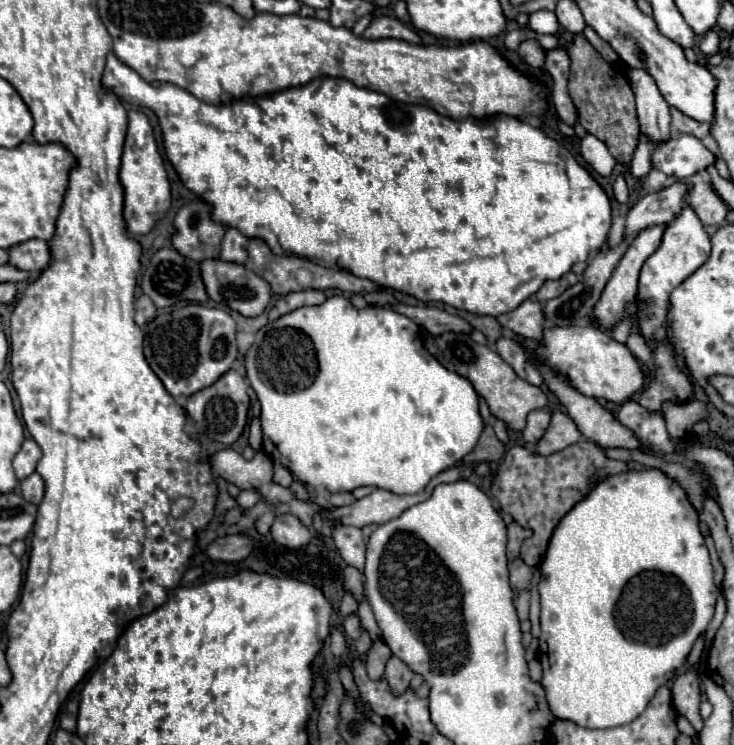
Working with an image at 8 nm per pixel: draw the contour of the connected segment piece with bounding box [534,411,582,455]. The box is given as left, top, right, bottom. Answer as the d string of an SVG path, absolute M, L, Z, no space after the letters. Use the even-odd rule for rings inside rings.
M554 411L550 427L546 429L544 437L536 443L534 453L536 455L552 455L556 451L566 449L568 445L578 443L580 437L582 435L578 433L578 427L574 425L574 421L570 417L562 411Z

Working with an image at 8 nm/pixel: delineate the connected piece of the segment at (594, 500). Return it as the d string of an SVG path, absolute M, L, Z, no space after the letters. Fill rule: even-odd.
M644 469L644 471L626 471L618 473L614 477L606 477L606 481L600 481L566 517L562 517L560 525L552 533L546 557L541 562L541 576L538 583L540 597L541 615L540 626L541 635L539 637L538 659L542 663L542 687L546 687L546 699L550 705L550 711L558 719L568 719L580 727L588 729L608 729L608 727L618 727L634 721L650 703L654 697L656 689L671 680L676 671L684 665L686 657L689 655L694 641L698 639L700 633L706 631L712 615L714 615L714 605L718 597L718 589L714 585L714 571L710 563L710 553L706 549L704 537L700 533L700 521L698 521L698 511L692 507L686 491L670 479L662 469ZM658 627L670 627L670 629L684 629L684 632L672 639L660 639L668 641L665 644L652 646L652 631L658 631Z

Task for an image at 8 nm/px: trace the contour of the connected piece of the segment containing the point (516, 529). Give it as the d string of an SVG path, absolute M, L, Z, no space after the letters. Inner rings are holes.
M518 523L508 525L508 559L516 559L520 555L520 545L528 537L528 531L522 529Z

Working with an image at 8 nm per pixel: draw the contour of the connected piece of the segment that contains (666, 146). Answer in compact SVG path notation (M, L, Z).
M682 133L670 137L668 141L654 143L652 151L652 167L678 179L686 179L706 169L714 161L716 161L714 153L710 153L700 139Z

